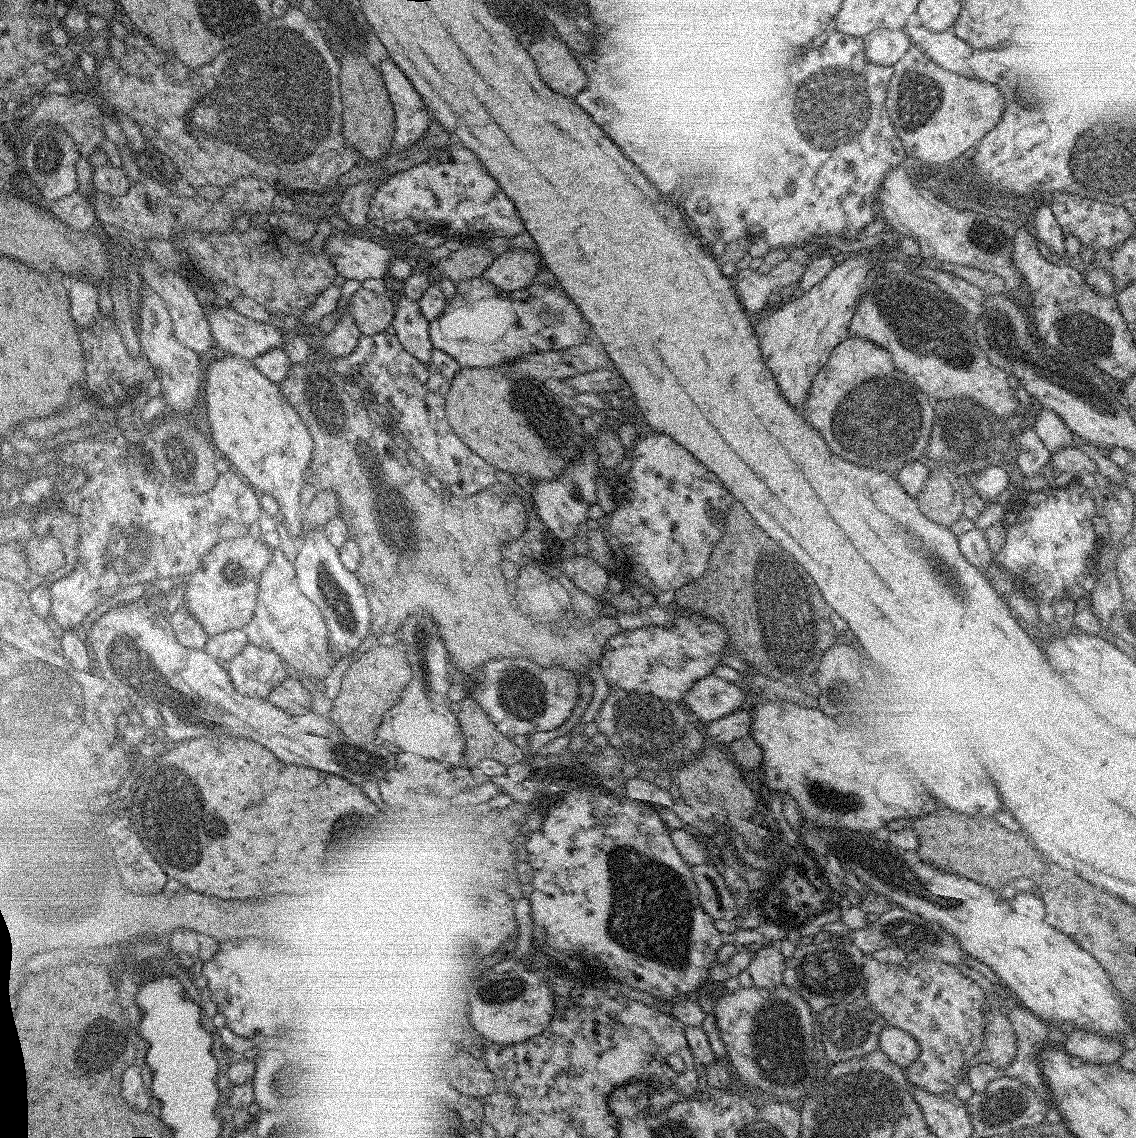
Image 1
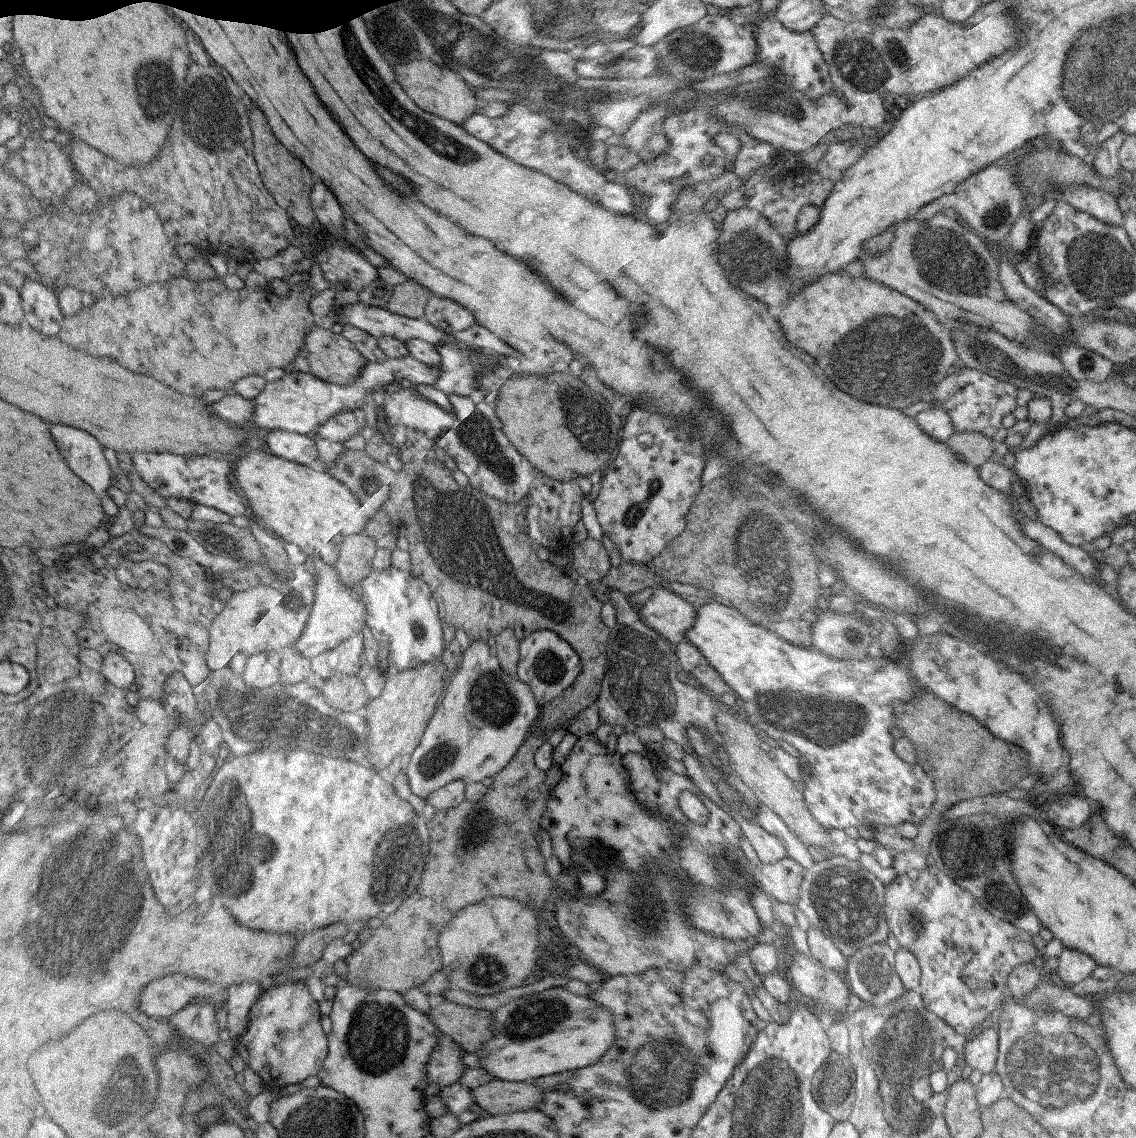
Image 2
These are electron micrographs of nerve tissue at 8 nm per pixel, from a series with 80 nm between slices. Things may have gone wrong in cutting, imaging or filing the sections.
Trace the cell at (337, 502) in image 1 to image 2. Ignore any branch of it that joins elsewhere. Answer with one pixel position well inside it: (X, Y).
(357, 556)

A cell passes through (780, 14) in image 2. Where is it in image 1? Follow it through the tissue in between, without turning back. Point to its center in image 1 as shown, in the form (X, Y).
(886, 47)

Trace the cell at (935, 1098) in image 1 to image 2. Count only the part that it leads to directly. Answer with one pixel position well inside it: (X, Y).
(981, 1053)

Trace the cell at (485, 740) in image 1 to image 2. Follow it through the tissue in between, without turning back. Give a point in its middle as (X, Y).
(508, 651)

